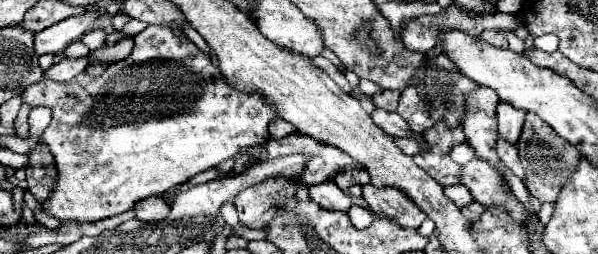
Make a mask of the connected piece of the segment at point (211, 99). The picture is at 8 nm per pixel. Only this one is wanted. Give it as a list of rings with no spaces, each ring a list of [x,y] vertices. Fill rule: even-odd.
[[[146,27],[144,31],[140,31],[134,37],[134,49],[132,49],[132,53],[124,61],[116,61],[116,63],[108,65],[106,69],[108,71],[104,71],[98,77],[90,77],[88,71],[82,71],[80,75],[76,75],[72,81],[66,81],[66,83],[40,81],[40,83],[34,83],[32,87],[28,87],[22,93],[22,101],[24,103],[28,103],[32,107],[44,105],[44,107],[52,109],[52,121],[50,121],[48,129],[44,131],[44,141],[48,141],[48,147],[52,151],[52,155],[54,155],[54,165],[56,165],[56,171],[58,171],[58,179],[56,179],[56,183],[52,187],[50,197],[42,203],[42,209],[44,209],[44,213],[56,217],[60,223],[66,223],[66,221],[92,223],[92,221],[100,221],[100,219],[106,219],[106,217],[120,215],[120,213],[132,209],[138,201],[142,201],[146,197],[152,197],[152,195],[160,195],[160,193],[164,193],[164,191],[168,191],[172,187],[178,187],[178,185],[186,183],[196,173],[220,165],[222,161],[234,157],[240,149],[264,145],[266,141],[270,141],[268,125],[276,117],[276,113],[272,109],[268,109],[268,105],[258,95],[244,95],[244,93],[228,87],[228,83],[224,81],[220,69],[214,69],[210,65],[210,57],[204,55],[204,53],[200,53],[194,43],[188,43],[188,39],[184,35],[172,35],[172,31],[168,31],[168,27]],[[192,55],[202,55],[200,59],[204,59],[204,63],[200,63],[198,71],[194,71],[190,67],[190,57]]]

